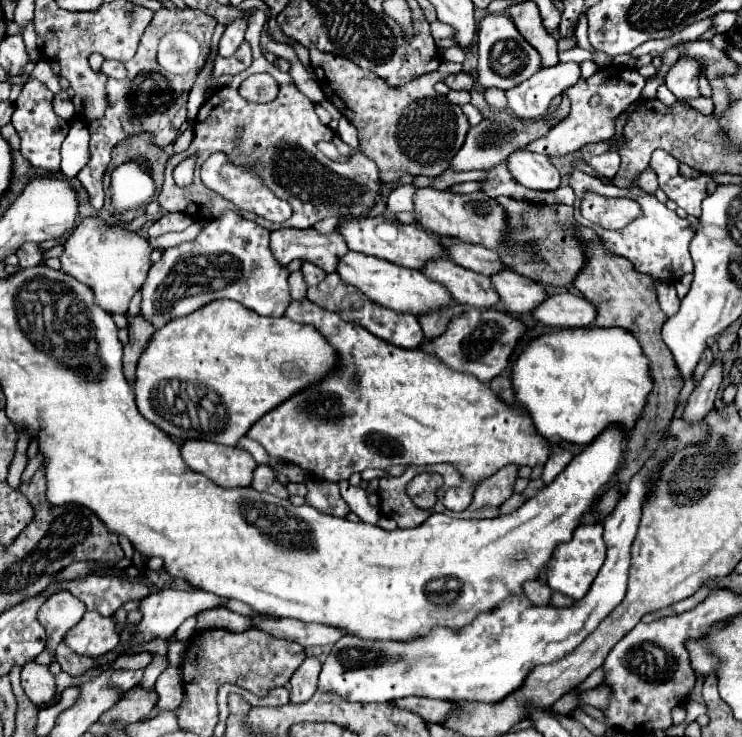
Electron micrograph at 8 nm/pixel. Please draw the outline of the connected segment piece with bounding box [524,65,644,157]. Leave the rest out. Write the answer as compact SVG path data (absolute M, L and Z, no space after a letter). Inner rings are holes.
M608 65L608 67L598 69L596 75L592 75L590 79L580 79L574 87L570 87L564 93L572 103L570 115L562 123L552 127L544 137L532 141L532 145L526 145L524 149L532 151L532 153L544 153L548 157L562 157L562 155L580 151L588 143L600 143L600 141L612 139L612 135L616 131L614 129L616 117L630 103L640 99L642 89L644 89L644 77L636 69L628 69L624 65ZM594 95L600 97L600 103L596 107L590 105L590 99Z

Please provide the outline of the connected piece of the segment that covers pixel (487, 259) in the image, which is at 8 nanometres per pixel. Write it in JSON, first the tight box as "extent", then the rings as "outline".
{"extent":[440,237,508,277],"outline":[[[440,237],[442,245],[448,247],[448,259],[452,259],[454,263],[472,269],[476,273],[488,275],[492,277],[492,273],[500,273],[504,269],[508,269],[508,265],[502,263],[500,255],[492,249],[486,249],[482,245],[470,245],[470,243],[462,243],[458,239],[446,239]]]}

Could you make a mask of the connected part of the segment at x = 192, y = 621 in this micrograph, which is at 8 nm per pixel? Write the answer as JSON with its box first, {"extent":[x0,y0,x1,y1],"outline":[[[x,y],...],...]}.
{"extent":[176,617,196,641],"outline":[[[190,617],[190,619],[184,621],[184,625],[180,625],[180,629],[176,631],[176,639],[178,639],[178,641],[188,641],[188,639],[192,637],[194,629],[196,629],[196,617]]]}

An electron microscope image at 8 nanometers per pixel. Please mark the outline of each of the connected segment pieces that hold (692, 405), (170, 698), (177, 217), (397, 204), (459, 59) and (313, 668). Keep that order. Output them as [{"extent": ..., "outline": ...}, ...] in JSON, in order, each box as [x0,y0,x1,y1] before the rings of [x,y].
[{"extent":[684,357,724,423],"outline":[[[716,357],[688,399],[688,405],[684,411],[684,417],[688,421],[694,421],[694,423],[700,421],[714,407],[716,391],[722,385],[722,377],[724,377],[724,363],[720,357]]]},{"extent":[142,667,184,721],"outline":[[[168,667],[156,681],[156,691],[160,695],[156,707],[150,711],[148,717],[144,717],[142,721],[146,719],[152,719],[156,717],[160,711],[174,711],[180,703],[182,703],[182,697],[184,697],[184,691],[182,691],[182,681],[180,681],[180,669],[178,667]]]},{"extent":[148,213,194,237],"outline":[[[166,213],[148,227],[148,233],[150,237],[160,237],[170,231],[184,231],[192,223],[194,223],[194,217],[188,213]]]},{"extent":[382,185,416,217],"outline":[[[404,185],[404,187],[398,187],[390,193],[388,197],[388,207],[386,211],[382,213],[384,217],[392,217],[400,211],[412,211],[414,205],[412,205],[412,195],[416,193],[416,189],[412,185]]]},{"extent":[442,46,468,63],"outline":[[[454,46],[454,47],[446,48],[443,52],[442,58],[445,61],[450,61],[454,63],[463,63],[467,53],[468,52],[466,50]]]},{"extent":[290,657,322,705],"outline":[[[306,657],[306,661],[300,665],[300,669],[290,679],[290,685],[292,685],[290,703],[300,705],[316,693],[316,681],[318,681],[320,669],[322,669],[322,663],[318,659]]]}]

